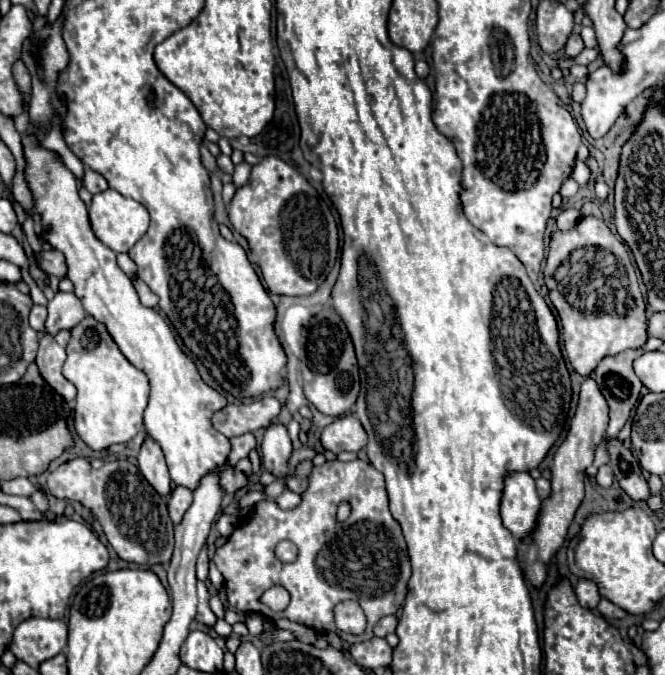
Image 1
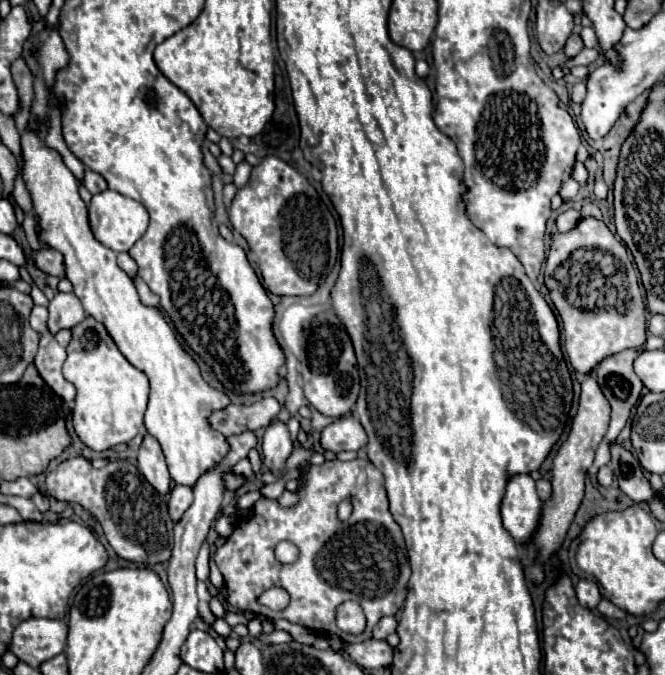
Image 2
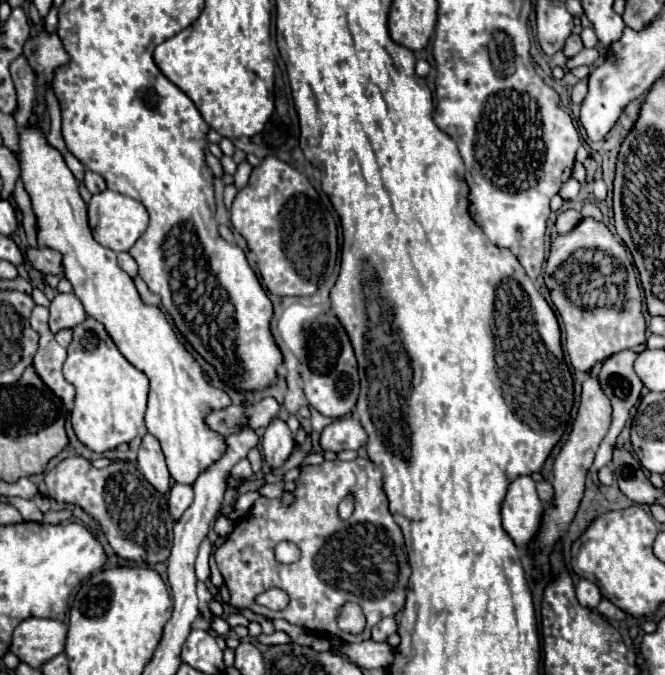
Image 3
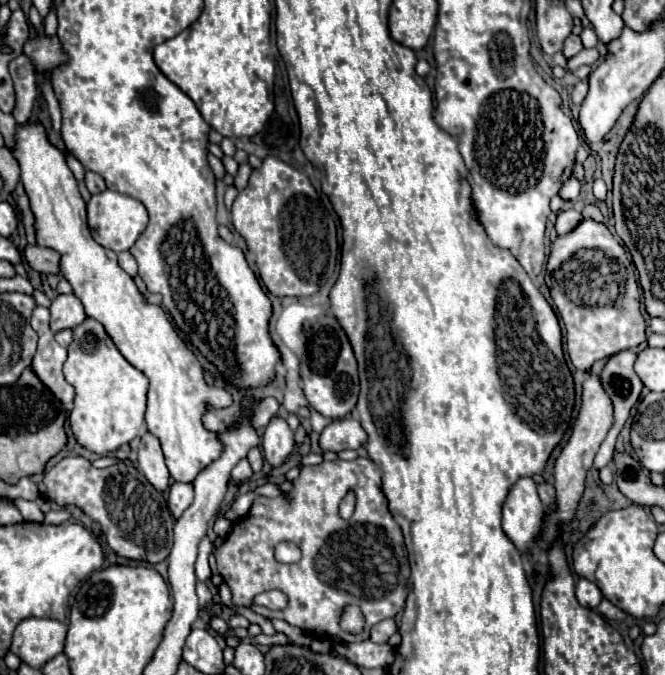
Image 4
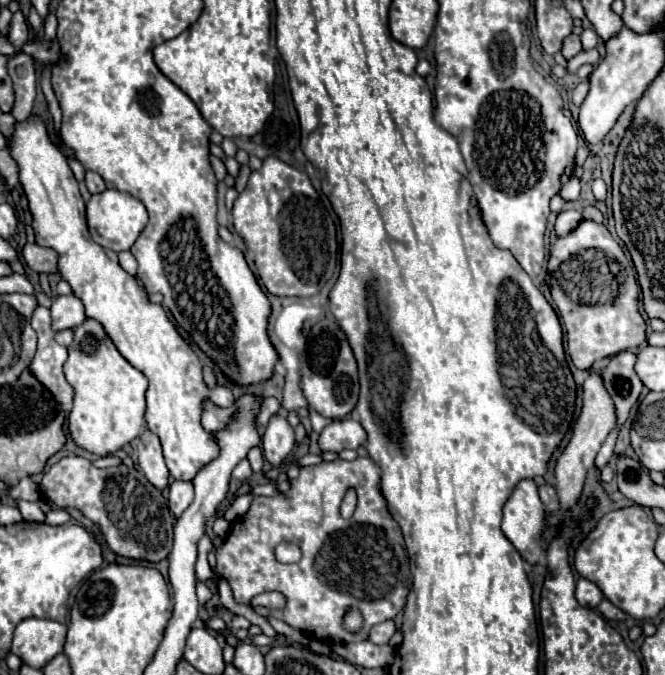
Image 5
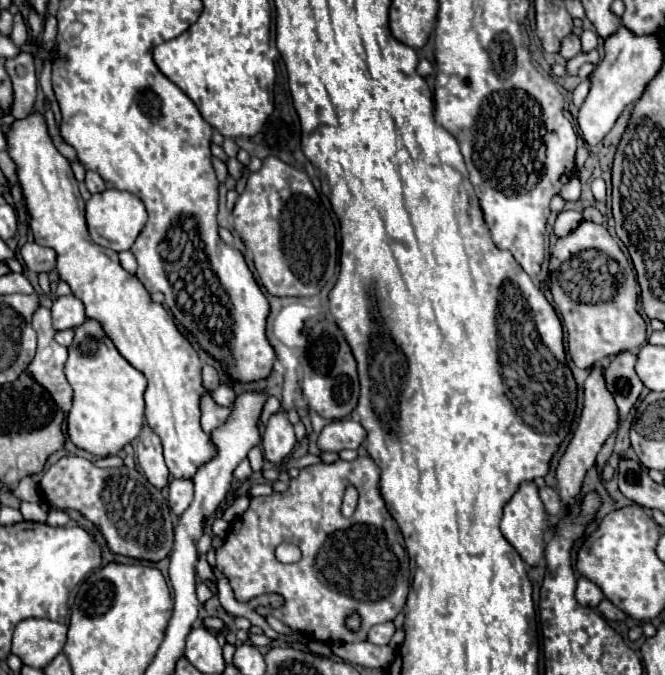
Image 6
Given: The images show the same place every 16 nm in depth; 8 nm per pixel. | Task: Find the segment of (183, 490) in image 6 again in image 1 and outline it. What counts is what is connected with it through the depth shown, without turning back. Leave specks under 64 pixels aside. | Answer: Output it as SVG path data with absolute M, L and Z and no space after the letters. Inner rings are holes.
M176 486L170 494L170 500L168 500L168 512L170 512L174 526L178 526L182 522L184 512L190 508L190 504L192 504L192 492L188 488Z

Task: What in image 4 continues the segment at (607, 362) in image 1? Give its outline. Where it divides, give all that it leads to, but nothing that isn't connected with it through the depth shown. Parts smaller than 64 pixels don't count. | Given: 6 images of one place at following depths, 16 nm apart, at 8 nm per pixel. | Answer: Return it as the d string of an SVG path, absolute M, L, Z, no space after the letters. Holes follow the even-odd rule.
M632 350L618 352L616 356L608 358L608 362L604 364L604 368L600 372L600 382L602 382L604 390L608 392L612 406L614 406L614 424L612 424L608 436L604 438L604 442L600 444L600 450L598 450L592 466L593 470L598 471L602 466L610 464L616 438L618 438L624 422L628 420L630 408L638 402L640 390L644 386L632 368L634 360L636 360L636 352L632 352Z

